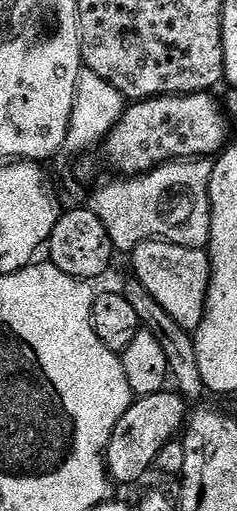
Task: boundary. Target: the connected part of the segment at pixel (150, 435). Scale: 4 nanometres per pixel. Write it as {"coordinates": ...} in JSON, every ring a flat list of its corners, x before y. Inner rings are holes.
{"coordinates":[[171,389,134,400,112,431,105,453,106,467,114,482,133,483,139,480,149,467,152,468,163,445,184,430,189,415,186,403,186,398,180,392]]}

